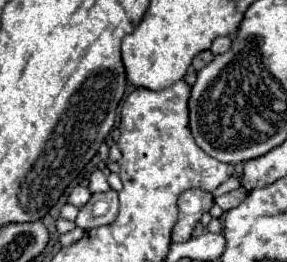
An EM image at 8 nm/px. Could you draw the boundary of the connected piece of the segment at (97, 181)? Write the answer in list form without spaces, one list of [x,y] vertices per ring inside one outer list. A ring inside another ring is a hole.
[[[95,170],[91,174],[91,184],[89,184],[89,190],[91,192],[107,192],[109,190],[109,184],[107,184],[107,178],[101,170]]]

